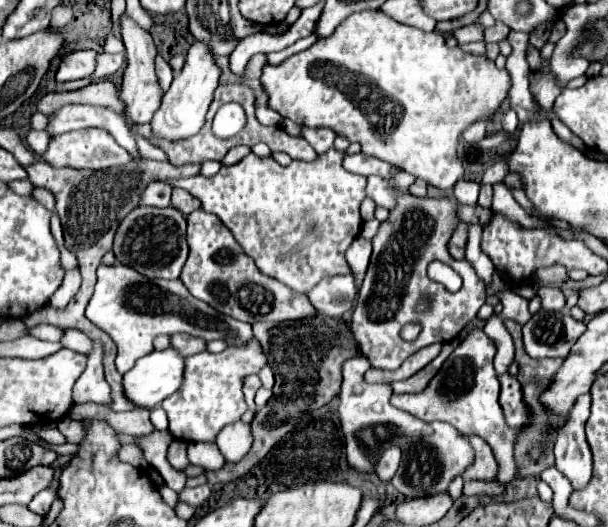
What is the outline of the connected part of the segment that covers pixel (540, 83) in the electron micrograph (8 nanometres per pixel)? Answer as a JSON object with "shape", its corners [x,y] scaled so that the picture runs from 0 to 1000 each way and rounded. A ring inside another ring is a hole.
{"shape":[[[895,118],[895,129],[888,140],[872,140],[872,171],[882,182],[885,197],[905,213],[924,167],[914,167],[914,159],[908,159],[908,144],[901,144],[901,118]]]}

